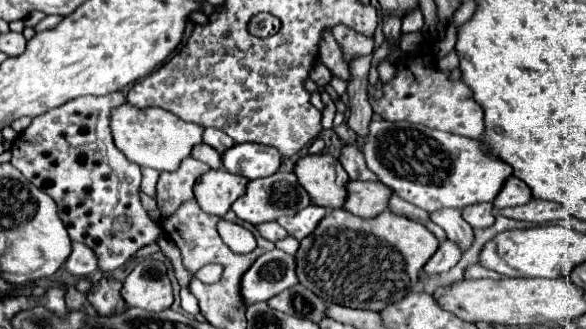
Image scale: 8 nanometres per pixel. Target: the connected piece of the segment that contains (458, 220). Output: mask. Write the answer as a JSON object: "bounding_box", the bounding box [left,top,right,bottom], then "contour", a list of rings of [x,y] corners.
{"bounding_box":[430,210,474,252],"contour":[[[438,210],[438,214],[432,212],[430,218],[446,232],[448,240],[452,240],[462,252],[466,252],[472,246],[474,234],[472,228],[466,226],[464,218],[460,216],[460,210]]]}

